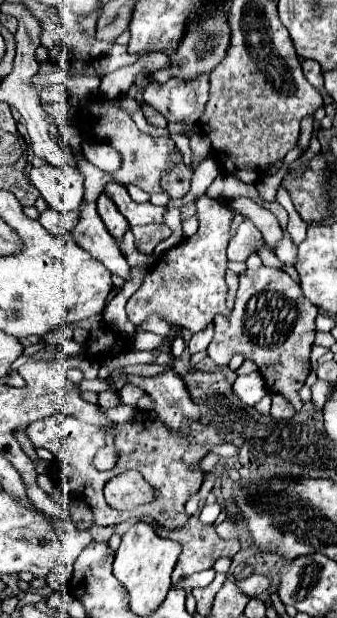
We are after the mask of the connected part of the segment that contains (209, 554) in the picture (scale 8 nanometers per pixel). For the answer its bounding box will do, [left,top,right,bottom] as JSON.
[165,516,239,584]

